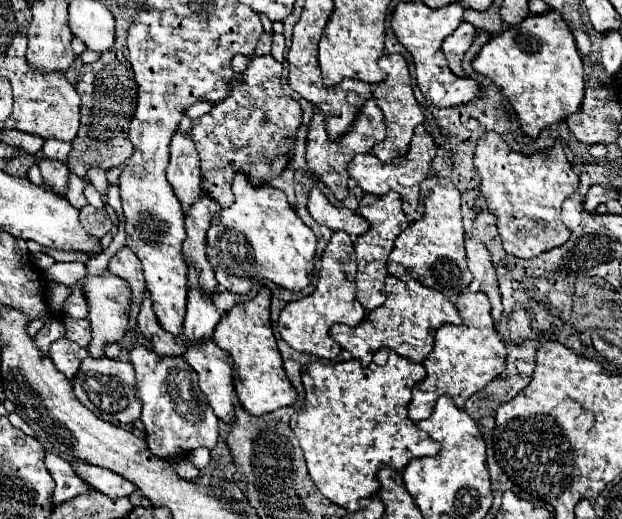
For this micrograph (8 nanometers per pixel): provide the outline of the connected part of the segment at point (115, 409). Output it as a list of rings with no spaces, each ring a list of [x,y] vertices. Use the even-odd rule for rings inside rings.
[[[85,357],[81,361],[77,377],[73,377],[73,393],[75,397],[99,419],[115,423],[115,425],[129,425],[141,415],[141,401],[135,393],[135,371],[129,361],[109,359],[109,357]]]

